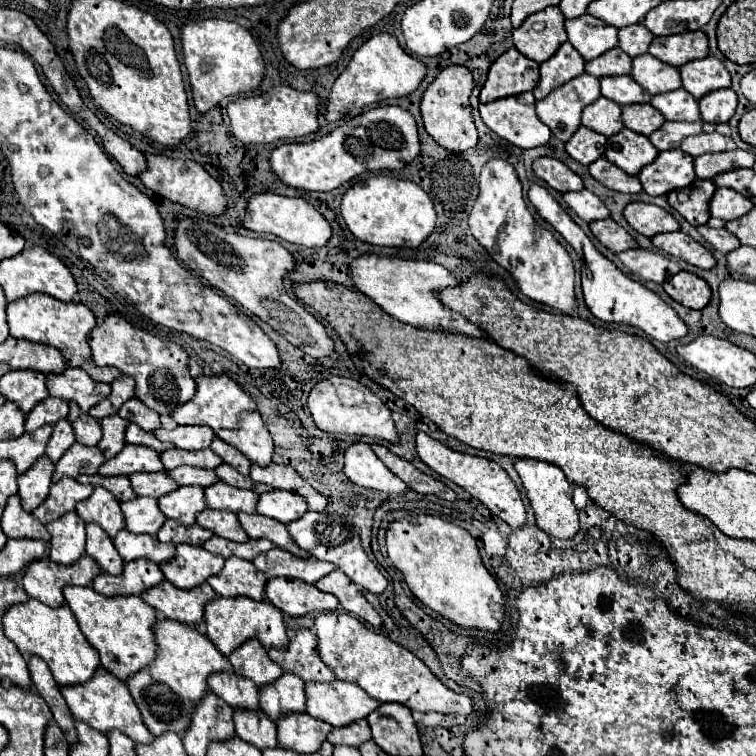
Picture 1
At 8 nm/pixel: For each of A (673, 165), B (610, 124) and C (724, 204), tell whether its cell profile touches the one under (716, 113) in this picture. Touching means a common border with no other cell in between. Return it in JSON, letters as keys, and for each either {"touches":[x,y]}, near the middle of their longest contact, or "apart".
{"A":"apart","B":"apart","C":"apart"}

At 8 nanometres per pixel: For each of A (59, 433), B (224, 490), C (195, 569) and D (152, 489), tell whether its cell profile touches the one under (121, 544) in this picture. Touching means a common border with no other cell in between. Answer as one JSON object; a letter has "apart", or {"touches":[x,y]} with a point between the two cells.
{"A":"apart","B":"apart","C":{"touches":[172,558]},"D":"apart"}

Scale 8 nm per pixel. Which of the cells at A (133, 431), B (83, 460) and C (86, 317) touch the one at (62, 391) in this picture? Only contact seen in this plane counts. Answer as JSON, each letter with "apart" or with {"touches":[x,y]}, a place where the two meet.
{"A":"apart","B":"apart","C":{"touches":[88,374]}}

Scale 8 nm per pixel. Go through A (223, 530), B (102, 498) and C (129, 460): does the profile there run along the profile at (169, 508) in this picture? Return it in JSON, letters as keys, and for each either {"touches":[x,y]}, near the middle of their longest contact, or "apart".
{"A":{"touches":[197,513]},"B":"apart","C":"apart"}

